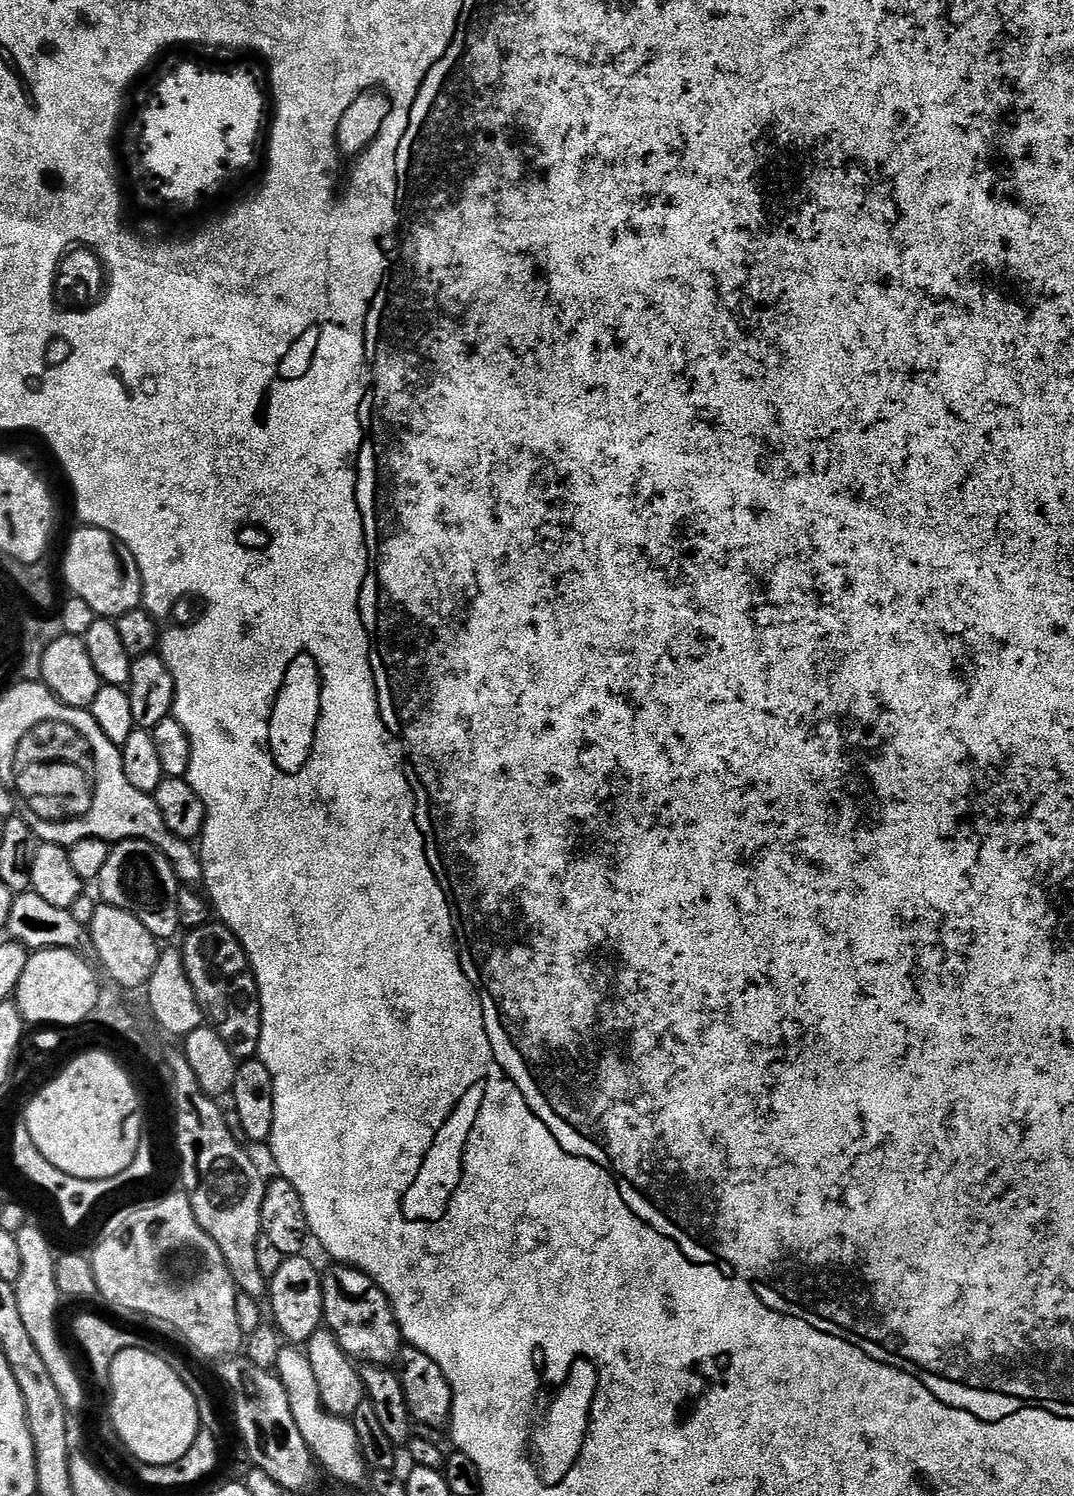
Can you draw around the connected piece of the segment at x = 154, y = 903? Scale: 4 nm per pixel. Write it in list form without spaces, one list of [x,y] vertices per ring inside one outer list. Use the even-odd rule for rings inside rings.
[[[121,840],[109,851],[106,866],[98,881],[103,903],[113,904],[138,918],[157,940],[168,942],[175,932],[181,931],[178,918],[178,894],[181,883],[170,862],[154,846],[144,840]]]

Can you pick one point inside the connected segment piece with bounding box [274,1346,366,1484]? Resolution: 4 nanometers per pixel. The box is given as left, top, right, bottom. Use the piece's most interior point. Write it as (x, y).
(335, 1448)

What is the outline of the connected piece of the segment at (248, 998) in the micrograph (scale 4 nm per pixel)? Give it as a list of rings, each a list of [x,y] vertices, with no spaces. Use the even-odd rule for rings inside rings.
[[[209,922],[201,928],[193,928],[182,943],[184,966],[194,986],[198,1006],[204,1011],[207,1027],[212,1028],[230,1046],[237,1062],[253,1059],[260,1051],[262,1034],[262,1014],[260,995],[252,968],[248,965],[248,955],[238,942],[238,938],[228,927],[219,922]]]

